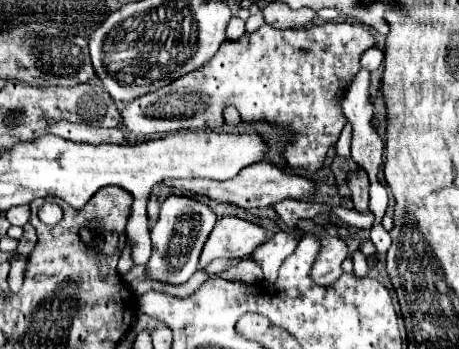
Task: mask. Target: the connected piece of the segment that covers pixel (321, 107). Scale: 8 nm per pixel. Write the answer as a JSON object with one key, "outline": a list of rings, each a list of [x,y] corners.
{"outline":[[[322,23],[312,25],[308,29],[286,31],[276,29],[272,25],[262,25],[258,31],[244,33],[236,41],[224,41],[216,57],[212,57],[212,61],[208,61],[204,69],[196,69],[196,73],[188,73],[162,89],[156,89],[130,101],[122,111],[122,125],[138,137],[180,129],[218,129],[224,125],[224,105],[234,105],[240,111],[242,121],[252,123],[266,119],[278,125],[290,125],[296,131],[296,137],[284,149],[286,163],[290,167],[316,171],[324,165],[328,147],[338,141],[340,131],[346,125],[346,117],[340,109],[340,99],[344,97],[346,87],[358,73],[360,53],[364,53],[372,45],[372,33],[356,23]]]}

